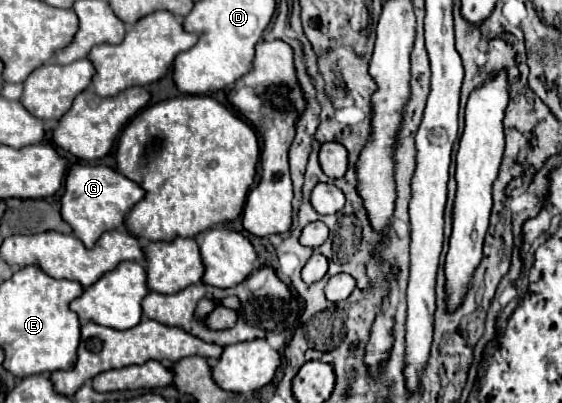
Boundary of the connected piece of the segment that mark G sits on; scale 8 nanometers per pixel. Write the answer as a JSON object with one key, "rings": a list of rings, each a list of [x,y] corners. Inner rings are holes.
{"rings":[[[73,164],[65,178],[65,194],[61,198],[61,216],[73,228],[75,236],[87,246],[95,246],[103,232],[121,228],[125,224],[125,216],[129,210],[145,198],[145,190],[131,182],[121,172],[109,166],[89,166],[89,164]]]}

